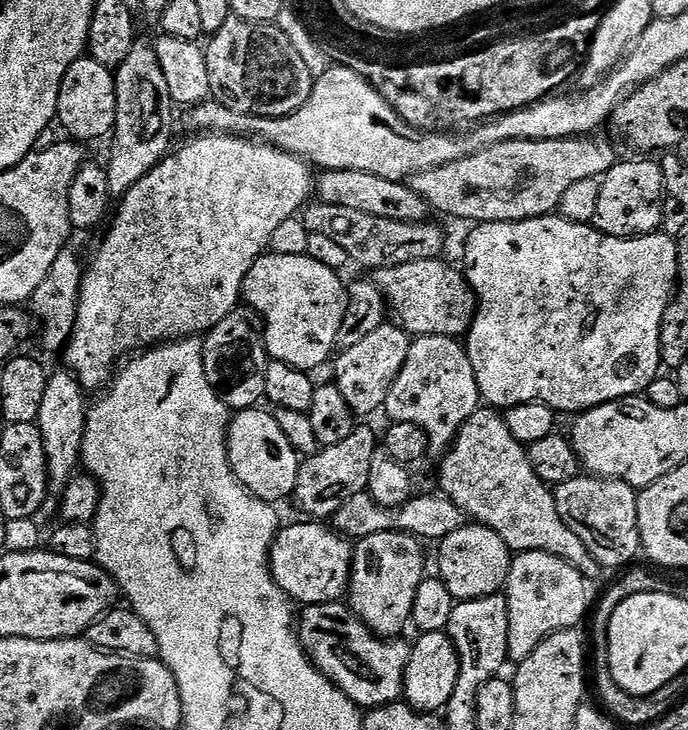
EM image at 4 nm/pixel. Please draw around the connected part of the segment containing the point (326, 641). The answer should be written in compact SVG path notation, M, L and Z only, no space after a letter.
M347 603L310 604L301 607L298 612L298 635L300 644L308 659L342 694L346 694L361 710L381 708L387 704L397 703L404 695L404 679L410 666L412 653L409 641L404 638L385 638L376 635L359 616L355 615Z

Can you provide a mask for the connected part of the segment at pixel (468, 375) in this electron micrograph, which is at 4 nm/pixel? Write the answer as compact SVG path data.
M418 336L412 340L410 350L406 354L406 366L402 366L394 386L390 386L390 394L386 398L383 411L388 412L389 421L410 422L414 426L420 426L426 432L429 453L443 454L452 447L460 427L476 413L481 404L478 382L474 378L474 366L470 366L467 347L459 339L451 340L445 336Z

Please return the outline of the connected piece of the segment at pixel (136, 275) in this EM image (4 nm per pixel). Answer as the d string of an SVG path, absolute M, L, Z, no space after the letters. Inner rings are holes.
M200 134L195 138L197 140L190 141L185 148L178 149L179 147L177 147L175 151L165 156L157 168L150 170L150 174L141 178L123 196L119 201L120 209L118 209L119 204L115 209L116 217L114 217L115 212L111 217L111 220L113 219L112 229L109 230L108 237L105 238L104 245L101 246L100 253L96 256L96 261L90 266L88 264L83 273L76 321L68 343L62 349L62 356L68 363L65 364L67 371L74 373L76 379L80 381L80 387L85 390L100 387L103 389L113 379L114 373L117 371L116 360L123 361L125 357L137 350L148 350L165 342L203 337L214 326L218 326L218 322L222 322L222 318L226 318L226 314L235 312L242 300L244 279L250 274L250 266L254 266L257 258L269 251L268 243L270 238L274 238L274 230L278 226L282 226L282 222L293 219L309 203L310 197L313 195L313 169L299 156L291 156L289 152L283 152L280 148L272 147L271 144L257 142L255 139L235 134Z

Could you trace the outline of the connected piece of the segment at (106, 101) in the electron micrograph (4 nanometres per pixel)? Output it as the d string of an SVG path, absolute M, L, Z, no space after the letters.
M91 58L75 60L62 78L62 86L56 103L58 124L69 132L76 142L100 140L111 137L116 126L116 78L113 69L102 66L102 62Z

